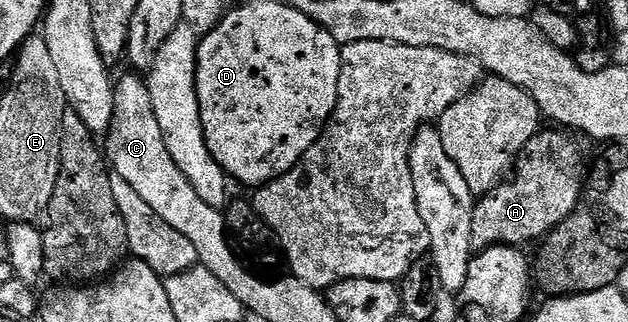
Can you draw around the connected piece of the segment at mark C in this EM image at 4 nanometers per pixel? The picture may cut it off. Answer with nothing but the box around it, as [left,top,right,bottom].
[104,73,230,274]

